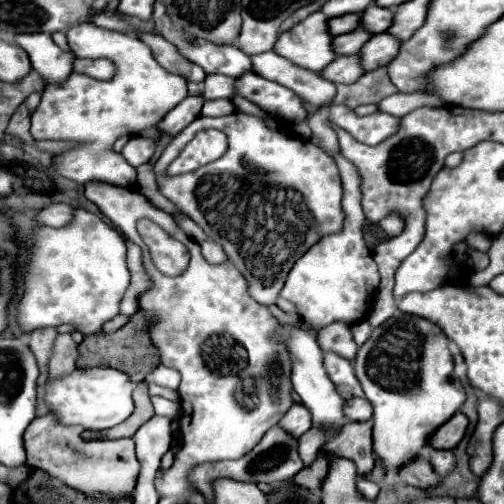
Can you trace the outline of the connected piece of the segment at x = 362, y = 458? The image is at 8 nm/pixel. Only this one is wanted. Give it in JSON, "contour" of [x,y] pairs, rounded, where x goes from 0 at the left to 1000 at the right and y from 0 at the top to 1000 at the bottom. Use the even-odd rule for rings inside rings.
{"contour":[[[698,837],[667,861],[659,877],[651,877],[667,901],[683,901],[683,909],[698,909],[714,944],[726,944],[742,925],[738,901],[738,837]]]}

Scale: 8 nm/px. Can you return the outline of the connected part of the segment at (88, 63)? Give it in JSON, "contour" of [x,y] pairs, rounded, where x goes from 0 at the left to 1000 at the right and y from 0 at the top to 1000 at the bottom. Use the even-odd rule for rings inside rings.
{"contour":[[[190,115],[190,119],[147,119],[147,143],[163,143],[175,147],[183,155],[198,155],[198,159],[218,159],[230,147],[230,131],[222,127],[222,119],[210,115]]]}

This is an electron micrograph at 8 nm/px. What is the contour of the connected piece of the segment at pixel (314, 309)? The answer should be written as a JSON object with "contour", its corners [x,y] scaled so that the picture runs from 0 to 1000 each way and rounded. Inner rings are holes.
{"contour":[[[675,302],[663,310],[663,317],[675,333],[679,369],[683,369],[683,401],[679,401],[687,421],[683,456],[675,464],[643,468],[627,488],[619,488],[619,496],[611,496],[583,524],[556,579],[560,591],[591,607],[595,631],[623,651],[643,651],[671,635],[687,635],[690,643],[722,635],[738,603],[738,587],[746,583],[746,571],[754,560],[746,520],[718,468],[722,421],[718,421],[714,345],[706,329],[694,317],[687,317]]]}

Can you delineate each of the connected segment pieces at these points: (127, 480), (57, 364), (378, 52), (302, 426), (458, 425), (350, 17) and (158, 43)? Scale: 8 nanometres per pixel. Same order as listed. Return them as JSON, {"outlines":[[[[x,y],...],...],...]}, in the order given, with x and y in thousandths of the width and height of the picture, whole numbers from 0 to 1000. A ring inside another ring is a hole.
{"outlines":[[[[107,821],[71,829],[48,857],[54,923],[60,929],[79,929],[95,937],[103,948],[119,948],[139,968],[151,968],[171,980],[214,976],[230,984],[230,980],[262,976],[270,964],[274,933],[278,933],[278,921],[266,901],[262,869],[167,877],[159,869],[159,857],[167,857],[163,845],[127,845],[111,833]]],[[[119,663],[111,671],[107,702],[99,710],[99,742],[103,750],[123,750],[151,734],[155,714],[155,683],[143,675],[139,663]]],[[[770,63],[746,67],[746,75],[738,75],[738,83],[730,83],[730,91],[722,91],[722,99],[714,103],[714,111],[722,115],[722,139],[734,143],[754,131],[766,131],[790,111],[794,87],[798,83]]],[[[583,802],[579,813],[571,813],[571,821],[556,833],[556,849],[563,857],[571,857],[579,869],[595,869],[611,849],[619,845],[619,829],[611,821],[611,813],[603,813],[599,802]]],[[[909,817],[901,829],[893,829],[861,865],[857,865],[857,877],[853,885],[857,889],[869,889],[869,893],[897,893],[913,881],[913,873],[921,869],[925,853],[929,853],[929,829]]],[[[683,28],[671,36],[659,36],[659,67],[687,67],[714,56],[714,28]]],[[[286,67],[286,71],[278,71],[278,79],[286,79],[286,83],[298,91],[310,123],[313,123],[321,135],[329,135],[333,143],[353,147],[353,151],[361,151],[361,155],[369,155],[369,159],[381,159],[381,163],[401,163],[401,159],[409,155],[409,147],[405,147],[405,139],[401,139],[397,131],[389,131],[389,127],[381,127],[377,119],[369,119],[369,115],[365,115],[333,79],[325,79],[321,71]]]]}

